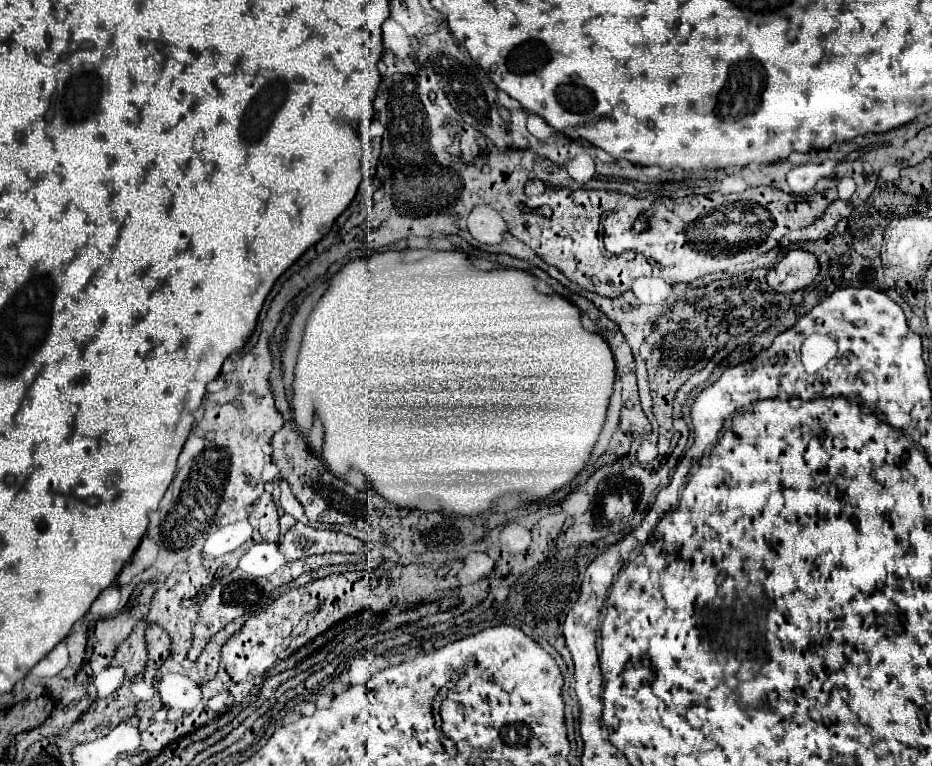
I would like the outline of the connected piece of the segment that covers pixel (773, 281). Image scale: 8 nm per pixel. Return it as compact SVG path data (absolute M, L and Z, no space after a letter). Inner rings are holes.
M795 249L785 253L769 269L767 283L779 293L789 293L811 285L817 273L819 273L819 263L815 255L803 249Z

